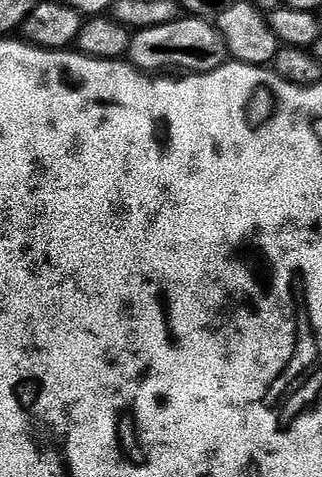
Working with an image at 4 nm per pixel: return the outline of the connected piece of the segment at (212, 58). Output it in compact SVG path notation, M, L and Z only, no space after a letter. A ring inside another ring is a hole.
M182 16L159 28L138 30L130 37L128 61L142 72L188 72L209 74L228 61L226 42L207 18Z

